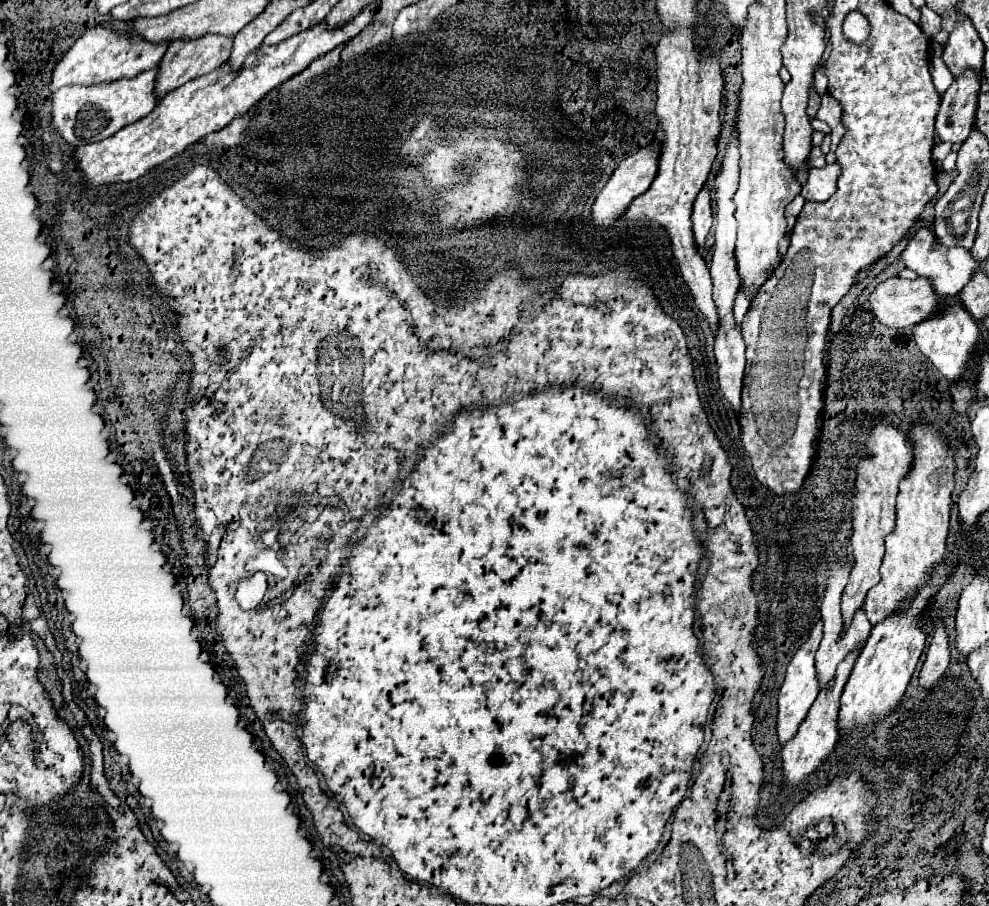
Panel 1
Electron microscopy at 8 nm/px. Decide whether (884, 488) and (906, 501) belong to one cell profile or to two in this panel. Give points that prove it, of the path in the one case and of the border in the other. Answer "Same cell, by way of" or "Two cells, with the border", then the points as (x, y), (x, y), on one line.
Two cells, with the border (881, 577), (880, 567), (884, 558), (884, 541), (896, 526), (896, 499), (899, 495), (900, 483), (913, 467), (914, 452), (911, 440)

